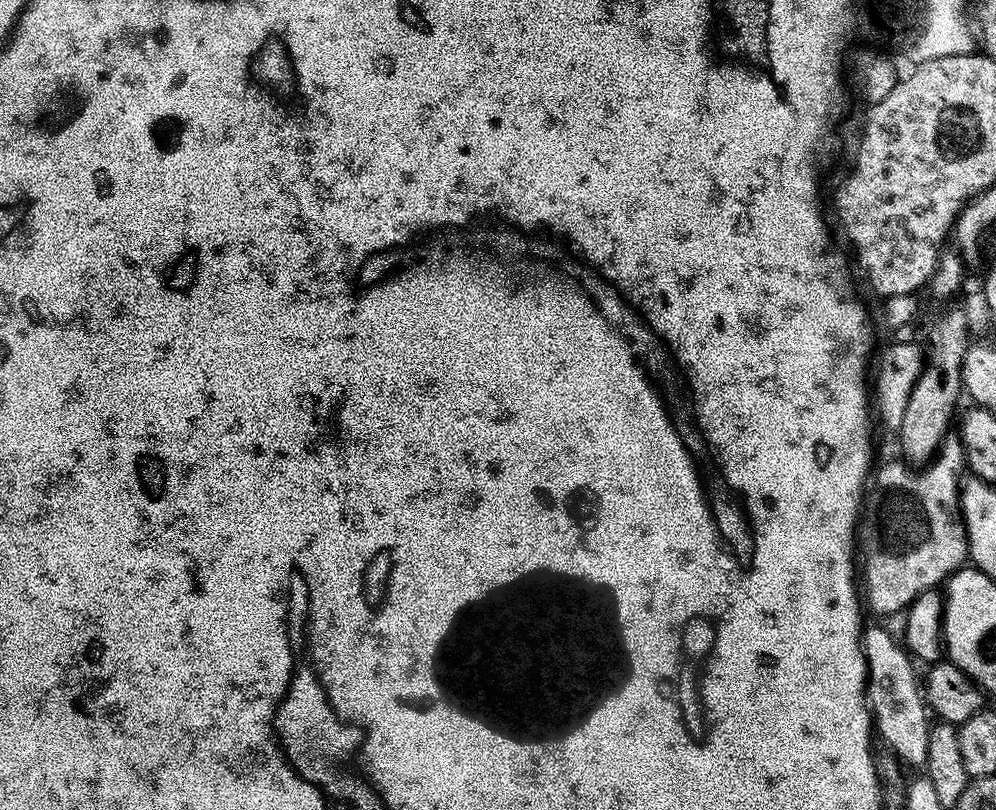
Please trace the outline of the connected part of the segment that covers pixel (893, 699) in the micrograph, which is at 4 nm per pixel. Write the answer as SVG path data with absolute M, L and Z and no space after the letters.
M865 627L862 632L862 649L868 667L868 706L879 739L893 750L897 759L905 765L924 766L927 762L930 712L918 683L918 676L916 680L916 672L912 669L913 661L909 653L901 647L897 637L895 640L884 628Z

